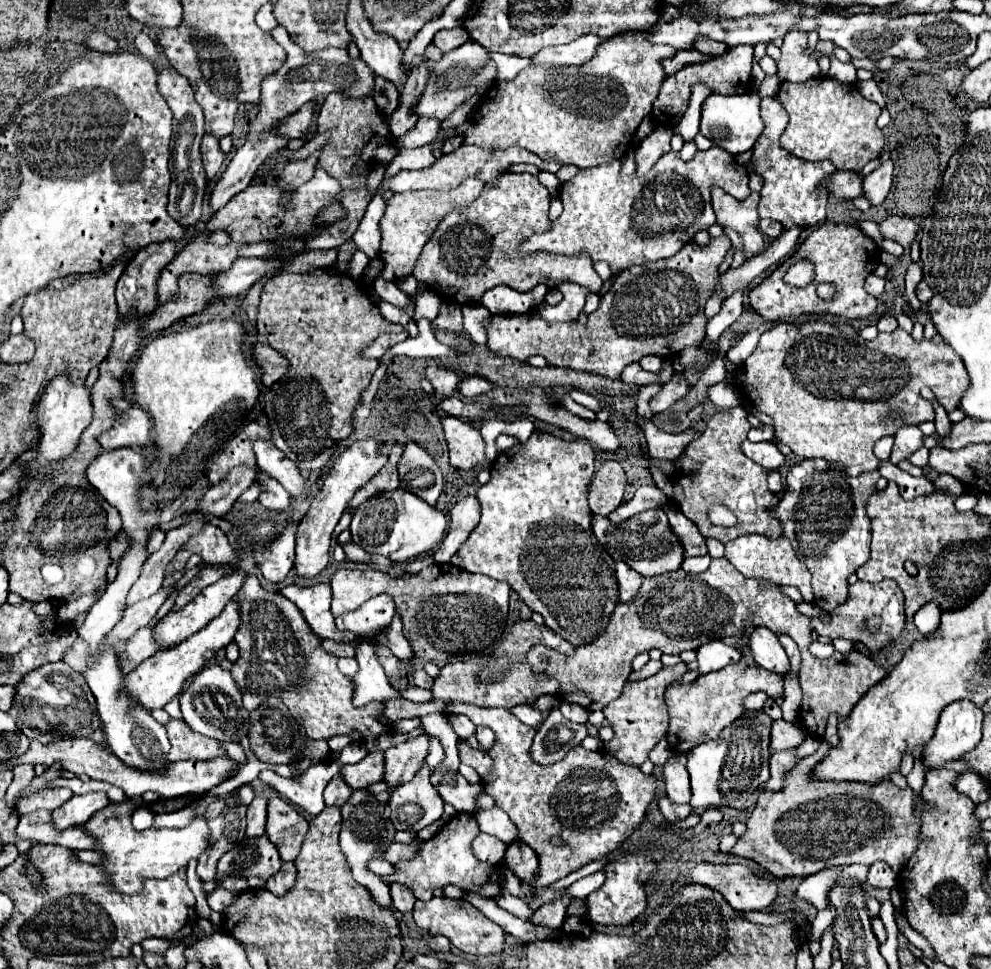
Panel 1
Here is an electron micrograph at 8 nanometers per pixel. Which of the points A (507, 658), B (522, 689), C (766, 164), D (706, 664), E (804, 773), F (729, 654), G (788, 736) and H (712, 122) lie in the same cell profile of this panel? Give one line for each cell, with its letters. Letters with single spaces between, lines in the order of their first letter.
A B
C
D F
E
G
H

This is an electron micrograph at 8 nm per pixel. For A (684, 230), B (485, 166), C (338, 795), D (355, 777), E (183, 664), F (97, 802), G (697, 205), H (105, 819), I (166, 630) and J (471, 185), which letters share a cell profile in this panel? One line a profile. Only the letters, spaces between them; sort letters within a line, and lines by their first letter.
A G
B
C
D
E
F
H
I
J

